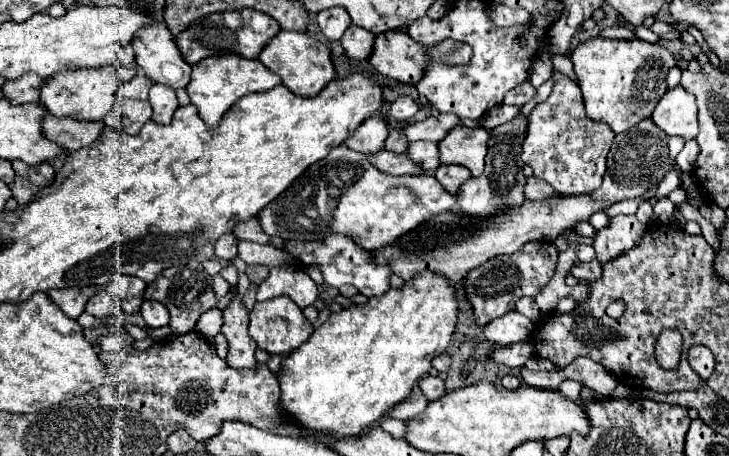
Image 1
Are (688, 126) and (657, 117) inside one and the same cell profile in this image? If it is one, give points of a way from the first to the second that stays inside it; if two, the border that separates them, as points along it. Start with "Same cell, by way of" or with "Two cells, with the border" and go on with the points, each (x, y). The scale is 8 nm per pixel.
Same cell, by way of (672, 129)

